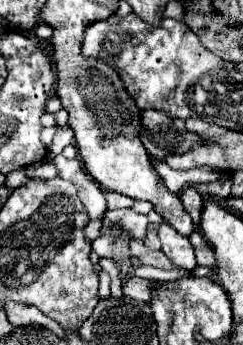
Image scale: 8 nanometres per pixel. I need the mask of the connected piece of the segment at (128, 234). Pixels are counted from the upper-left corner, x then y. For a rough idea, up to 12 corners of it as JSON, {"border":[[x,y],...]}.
{"border":[[131,209],[103,215],[91,243],[111,259],[121,283],[133,279],[131,241],[145,241],[149,219]]}

